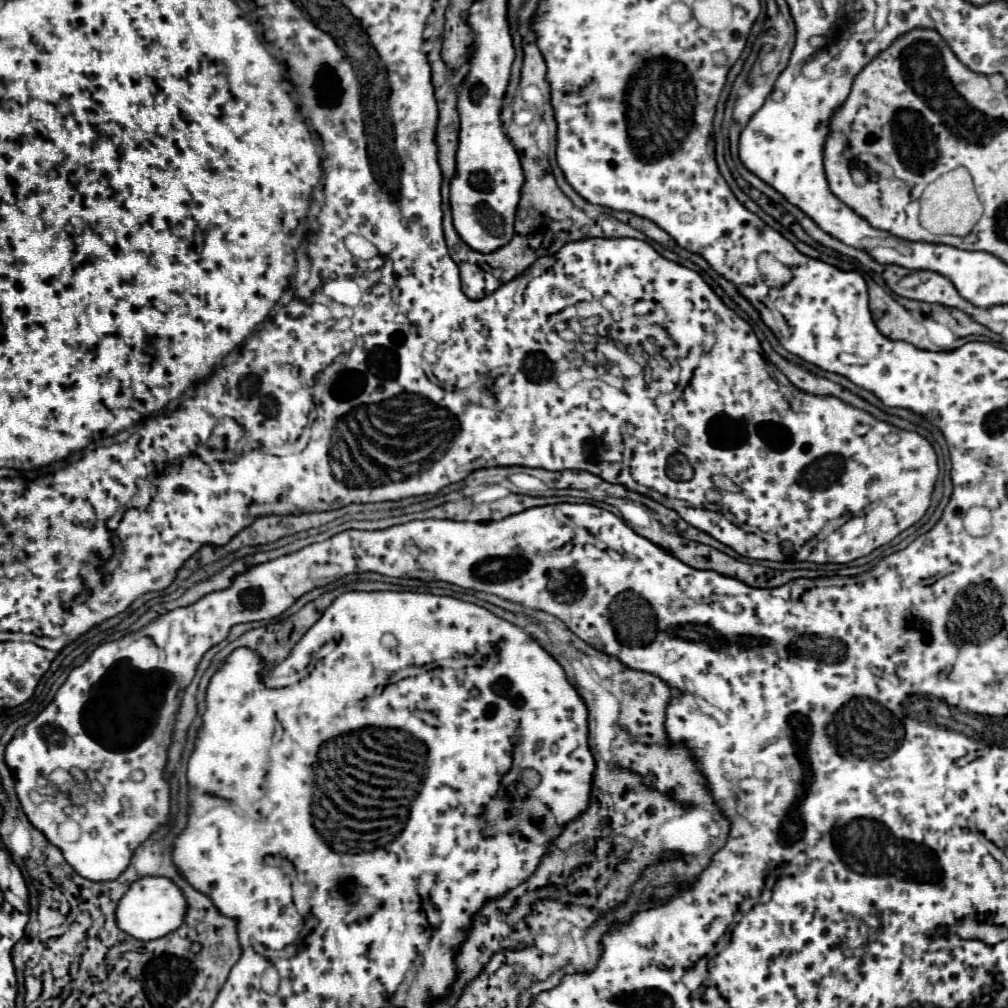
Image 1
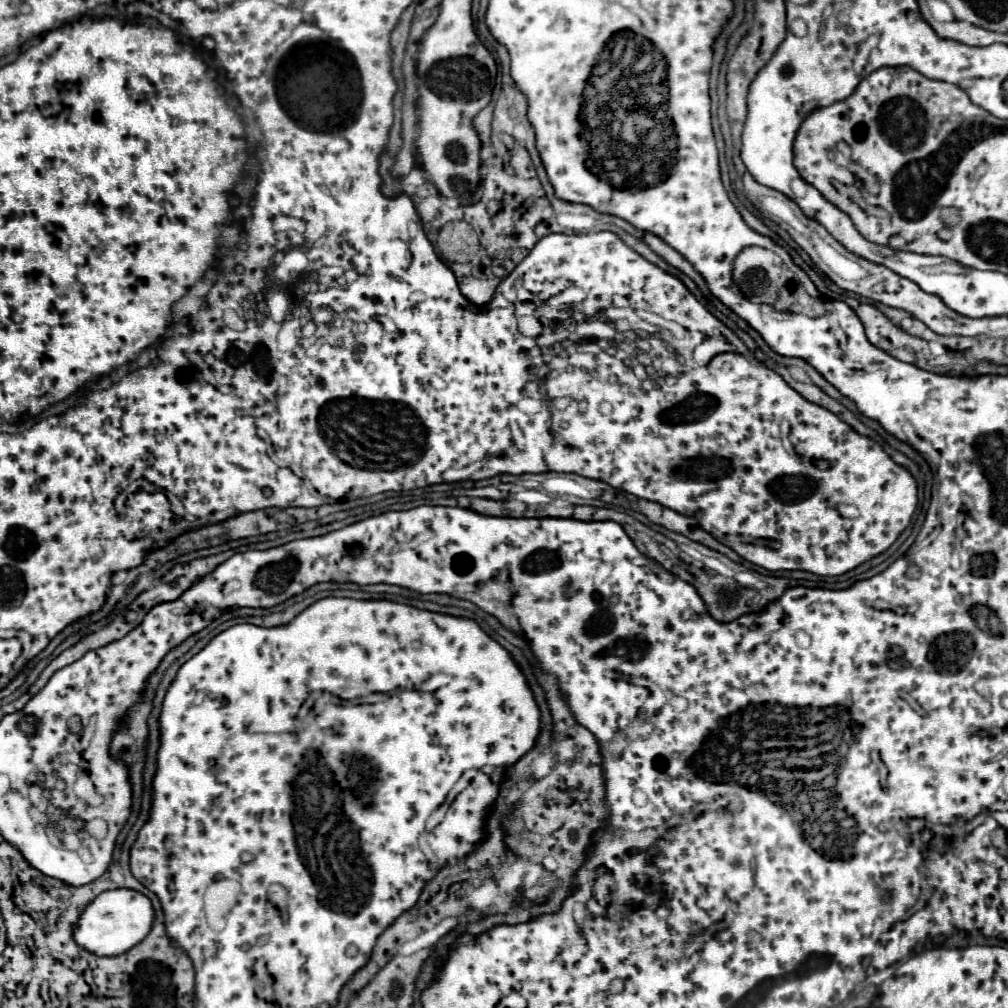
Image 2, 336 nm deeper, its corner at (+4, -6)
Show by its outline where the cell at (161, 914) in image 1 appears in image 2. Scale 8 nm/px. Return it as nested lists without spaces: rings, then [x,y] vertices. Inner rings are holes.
[[[118,888],[96,896],[80,914],[80,926],[76,928],[76,942],[86,950],[100,956],[118,956],[140,944],[154,924],[154,908],[148,896],[136,890]]]

